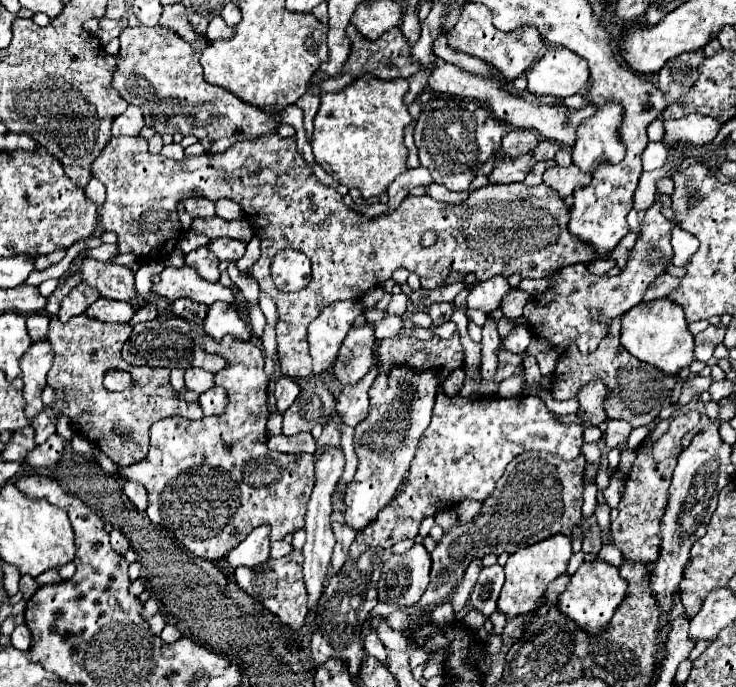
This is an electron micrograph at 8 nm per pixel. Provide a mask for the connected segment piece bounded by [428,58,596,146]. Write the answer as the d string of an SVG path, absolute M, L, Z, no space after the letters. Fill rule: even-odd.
M442 58L434 60L434 70L432 70L432 76L428 80L428 86L434 92L448 92L448 94L458 94L458 96L466 96L466 98L476 98L476 100L488 104L488 108L494 112L494 116L498 120L504 120L504 122L508 122L508 124L512 124L516 128L538 130L548 140L556 140L556 142L562 142L562 144L568 144L568 146L574 144L576 130L582 124L582 120L596 114L596 106L590 106L590 104L580 108L580 110L574 110L574 108L560 108L560 106L544 106L544 104L524 102L522 98L504 92L496 82L492 82L488 78L468 74L468 72L456 68L454 64L444 62Z

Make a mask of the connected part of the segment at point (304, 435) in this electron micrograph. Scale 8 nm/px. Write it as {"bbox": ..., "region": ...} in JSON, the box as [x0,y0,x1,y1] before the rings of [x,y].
{"bbox":[268,432,316,454],"region":[[[300,432],[294,436],[270,436],[268,438],[268,448],[276,450],[276,452],[284,452],[284,454],[314,454],[316,452],[316,440],[312,438],[310,432]]]}

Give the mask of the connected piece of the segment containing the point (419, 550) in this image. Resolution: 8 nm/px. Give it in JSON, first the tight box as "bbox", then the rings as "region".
{"bbox":[378,544,430,608],"region":[[[414,544],[406,554],[394,554],[382,568],[378,600],[400,608],[414,606],[430,582],[428,574],[430,554],[422,544]]]}

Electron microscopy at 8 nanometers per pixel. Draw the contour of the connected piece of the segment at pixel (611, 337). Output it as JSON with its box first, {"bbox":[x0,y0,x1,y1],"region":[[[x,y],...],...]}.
{"bbox":[550,316,676,428],"region":[[[622,316],[611,322],[606,338],[599,344],[596,354],[590,356],[590,360],[584,360],[576,348],[568,348],[564,354],[560,354],[556,370],[552,374],[550,392],[554,400],[568,400],[578,394],[578,388],[582,388],[582,384],[588,384],[590,380],[606,380],[606,388],[610,388],[610,400],[606,400],[606,416],[626,420],[632,428],[638,428],[652,422],[662,408],[670,406],[676,376],[664,374],[658,368],[630,356],[620,344],[620,320]]]}

